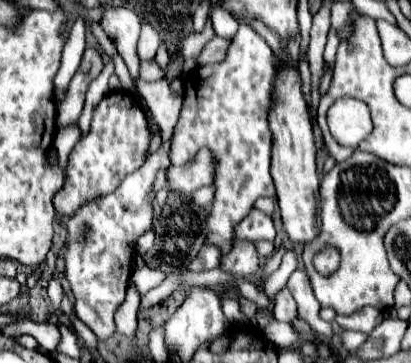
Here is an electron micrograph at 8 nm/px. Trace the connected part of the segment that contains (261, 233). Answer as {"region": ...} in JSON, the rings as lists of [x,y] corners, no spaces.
{"region":[[[252,210],[236,228],[234,242],[238,240],[269,240],[276,237],[276,229],[272,217],[260,210]]]}

